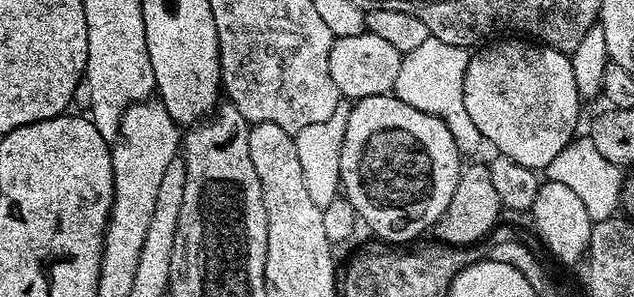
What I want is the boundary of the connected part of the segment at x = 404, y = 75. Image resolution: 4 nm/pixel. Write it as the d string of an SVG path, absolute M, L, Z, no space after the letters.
M429 37L418 45L418 49L401 58L394 88L396 98L406 101L406 105L414 105L414 109L422 109L422 113L430 113L442 120L450 129L450 137L454 137L454 145L458 145L464 157L472 157L468 155L474 154L485 142L482 133L478 133L478 125L474 125L470 118L464 100L464 74L469 54L469 48L446 45L446 41Z

